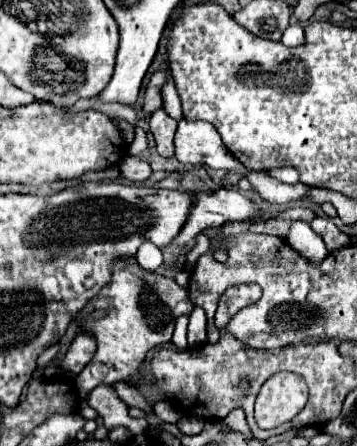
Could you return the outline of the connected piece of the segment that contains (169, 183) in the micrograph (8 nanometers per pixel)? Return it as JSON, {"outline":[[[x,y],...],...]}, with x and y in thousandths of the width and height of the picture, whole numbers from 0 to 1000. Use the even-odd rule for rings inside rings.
{"outline":[[[485,386],[476,390],[473,397],[437,410],[431,417],[437,422],[493,426],[499,419],[504,419],[504,406],[510,397],[510,386]]]}

